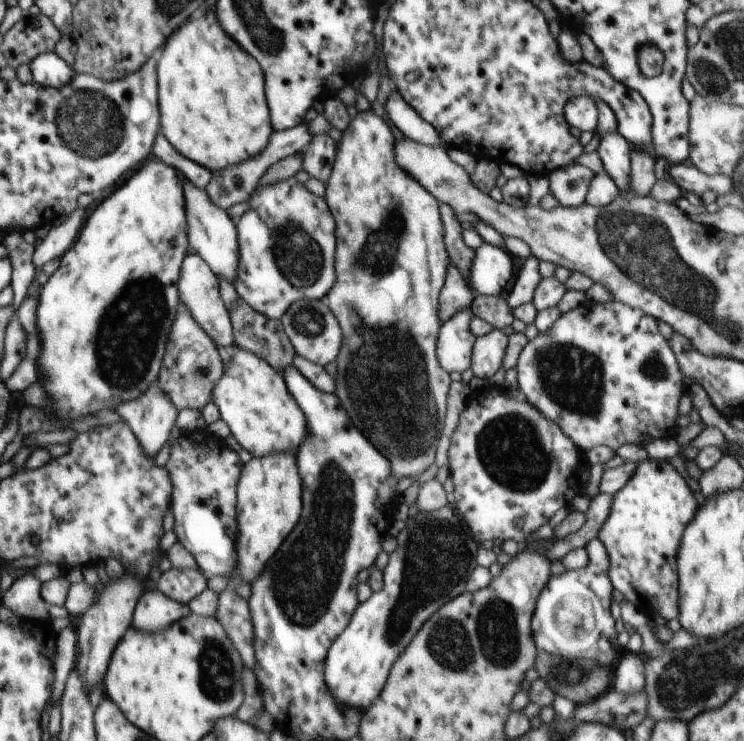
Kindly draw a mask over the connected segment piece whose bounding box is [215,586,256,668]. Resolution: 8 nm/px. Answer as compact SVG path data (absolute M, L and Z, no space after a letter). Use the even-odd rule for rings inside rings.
M229 587L219 593L218 608L215 612L218 622L226 630L228 638L236 646L240 658L248 668L254 666L254 648L252 648L253 622L248 601L243 600L233 588Z

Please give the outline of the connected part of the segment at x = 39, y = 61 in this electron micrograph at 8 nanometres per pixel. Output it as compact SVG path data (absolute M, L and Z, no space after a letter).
M53 52L34 58L29 68L33 81L46 88L62 88L74 76L73 68Z

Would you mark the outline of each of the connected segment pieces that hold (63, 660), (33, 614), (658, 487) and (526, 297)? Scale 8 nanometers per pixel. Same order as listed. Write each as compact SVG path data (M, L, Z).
M67 623L60 624L56 638L58 638L58 682L54 682L54 704L59 702L70 671L75 667L77 648L75 633Z
M33 574L16 578L10 588L1 596L2 605L22 620L33 619L47 622L49 605L40 594L42 582Z
M647 458L636 468L630 482L613 494L610 516L598 533L598 538L604 544L608 553L608 576L612 586L623 594L625 600L642 606L647 614L655 614L666 622L679 617L679 573L676 555L680 548L682 534L698 512L694 492L686 480L670 464L669 461L659 461Z
M534 255L525 260L524 266L522 266L516 282L514 282L514 286L512 286L512 290L508 294L508 298L506 298L510 308L515 309L517 306L532 303L534 291L542 279L538 264L540 264L540 261Z

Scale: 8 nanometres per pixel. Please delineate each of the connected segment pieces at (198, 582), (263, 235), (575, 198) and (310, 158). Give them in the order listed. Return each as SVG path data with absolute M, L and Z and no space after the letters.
M172 567L161 574L156 588L176 602L189 604L195 596L207 588L207 581L199 567L190 569Z
M294 176L272 186L260 186L248 202L250 211L238 224L238 270L234 288L254 311L281 320L297 300L325 299L336 282L336 226L324 198L308 192Z
M573 163L549 174L550 193L560 207L580 206L586 200L589 184L595 173L580 164Z
M318 134L312 137L312 142L308 148L302 152L303 162L302 169L308 173L310 178L326 182L334 164L334 154L336 154L336 142L326 136Z

